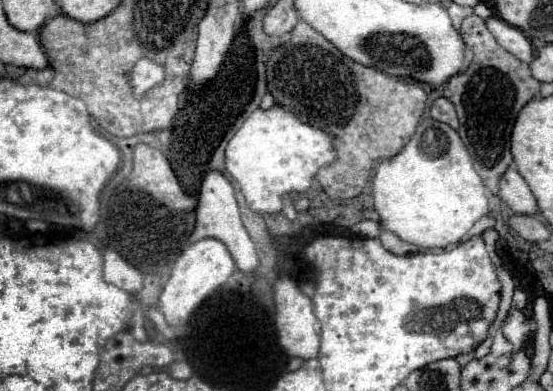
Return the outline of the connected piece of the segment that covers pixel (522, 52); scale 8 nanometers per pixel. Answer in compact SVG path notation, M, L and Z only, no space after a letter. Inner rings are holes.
M500 17L486 19L486 27L496 37L500 47L510 51L514 57L518 57L524 63L532 61L532 45L530 45L530 41L524 37L524 33L520 29L512 27L510 23L504 23Z

